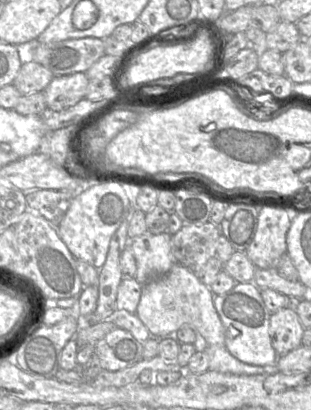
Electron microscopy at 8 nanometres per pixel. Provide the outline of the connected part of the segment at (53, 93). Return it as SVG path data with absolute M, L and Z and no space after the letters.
M83 72L54 76L43 91L46 108L61 111L74 106L85 98L89 82L86 73Z

